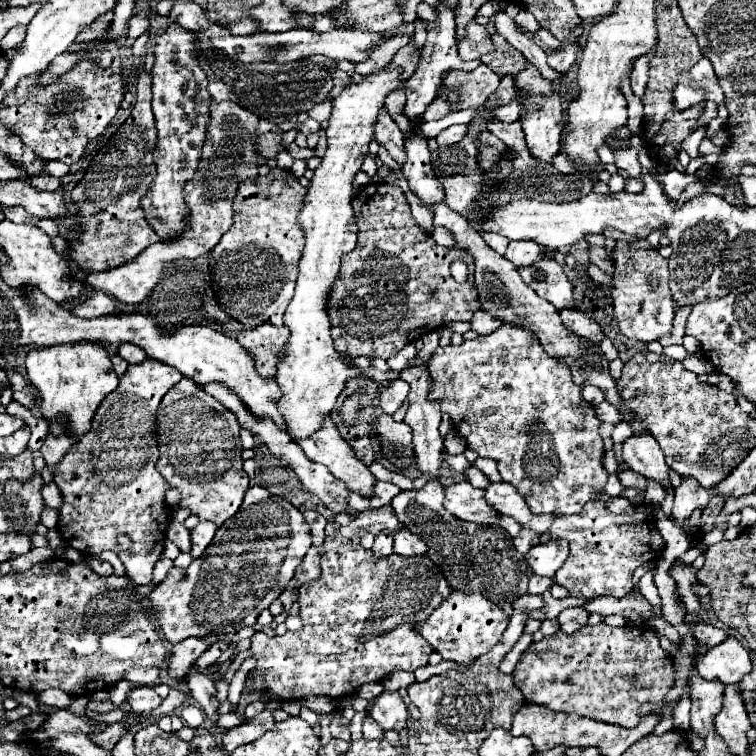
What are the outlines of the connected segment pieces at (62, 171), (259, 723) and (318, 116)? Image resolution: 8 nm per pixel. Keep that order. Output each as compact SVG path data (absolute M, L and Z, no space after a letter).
M44 161L44 168L48 174L57 178L70 173L69 166L60 161Z
M264 709L262 713L258 713L256 717L248 719L246 723L228 729L228 731L224 733L224 737L222 737L222 747L224 747L228 753L232 753L238 745L246 745L246 743L262 737L262 733L266 733L272 725L274 725L272 711Z
M328 97L324 103L320 103L320 105L314 105L312 109L310 109L310 117L312 119L316 119L316 121L326 121L328 117L330 117L330 113L332 113L332 99Z

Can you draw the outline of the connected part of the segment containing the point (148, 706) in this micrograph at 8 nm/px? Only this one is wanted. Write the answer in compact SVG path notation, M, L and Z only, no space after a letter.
M144 685L144 687L134 687L128 695L128 705L132 707L134 713L146 713L146 711L154 711L158 705L162 703L162 699L158 697L158 693Z

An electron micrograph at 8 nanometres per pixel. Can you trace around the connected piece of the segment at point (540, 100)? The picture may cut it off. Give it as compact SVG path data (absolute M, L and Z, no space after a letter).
M560 75L560 81L552 81L556 89L554 95L530 95L524 99L528 107L520 123L526 133L526 143L532 157L536 157L542 163L552 163L554 157L560 153L562 129L566 125L566 115L560 101L562 79L564 75Z

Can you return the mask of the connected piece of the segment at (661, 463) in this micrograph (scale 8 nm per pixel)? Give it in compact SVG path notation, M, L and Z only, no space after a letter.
M646 429L632 431L632 435L624 441L622 459L636 473L646 475L648 479L656 479L662 485L670 485L664 453L654 441L654 437L646 433Z

